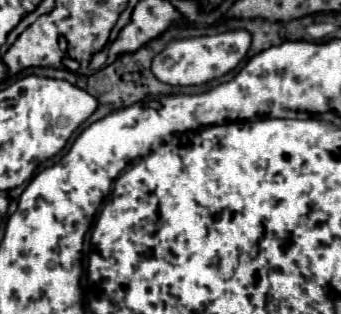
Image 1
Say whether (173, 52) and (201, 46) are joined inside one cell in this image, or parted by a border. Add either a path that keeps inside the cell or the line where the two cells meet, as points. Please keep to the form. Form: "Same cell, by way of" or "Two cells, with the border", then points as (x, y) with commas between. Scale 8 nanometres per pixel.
Same cell, by way of (187, 47)

